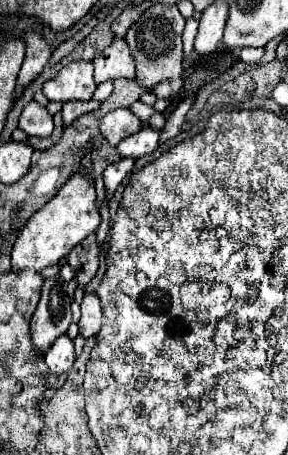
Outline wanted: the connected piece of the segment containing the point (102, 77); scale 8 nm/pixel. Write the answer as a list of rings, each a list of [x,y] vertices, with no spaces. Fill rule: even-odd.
[[[115,39],[99,57],[93,59],[95,65],[95,83],[115,81],[121,77],[135,77],[135,63],[129,53],[129,47],[123,39]]]

